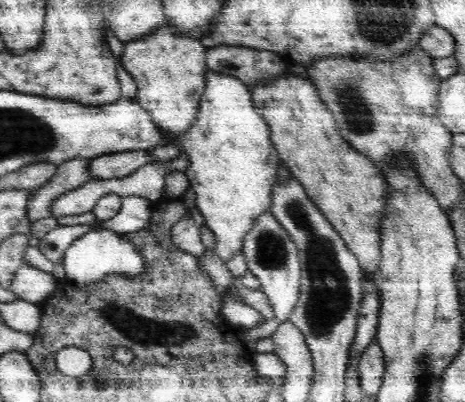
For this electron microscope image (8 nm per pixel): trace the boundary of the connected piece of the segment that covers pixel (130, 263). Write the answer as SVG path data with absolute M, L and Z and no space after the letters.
M94 228L81 235L67 248L64 258L60 262L65 268L65 280L78 288L86 287L110 273L140 275L146 271L146 260L134 248L134 245L127 241L124 235L105 228Z

